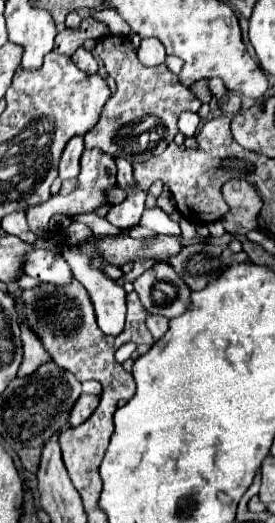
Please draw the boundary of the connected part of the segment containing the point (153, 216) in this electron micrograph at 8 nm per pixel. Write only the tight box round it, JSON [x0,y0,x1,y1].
[140,207,180,235]

